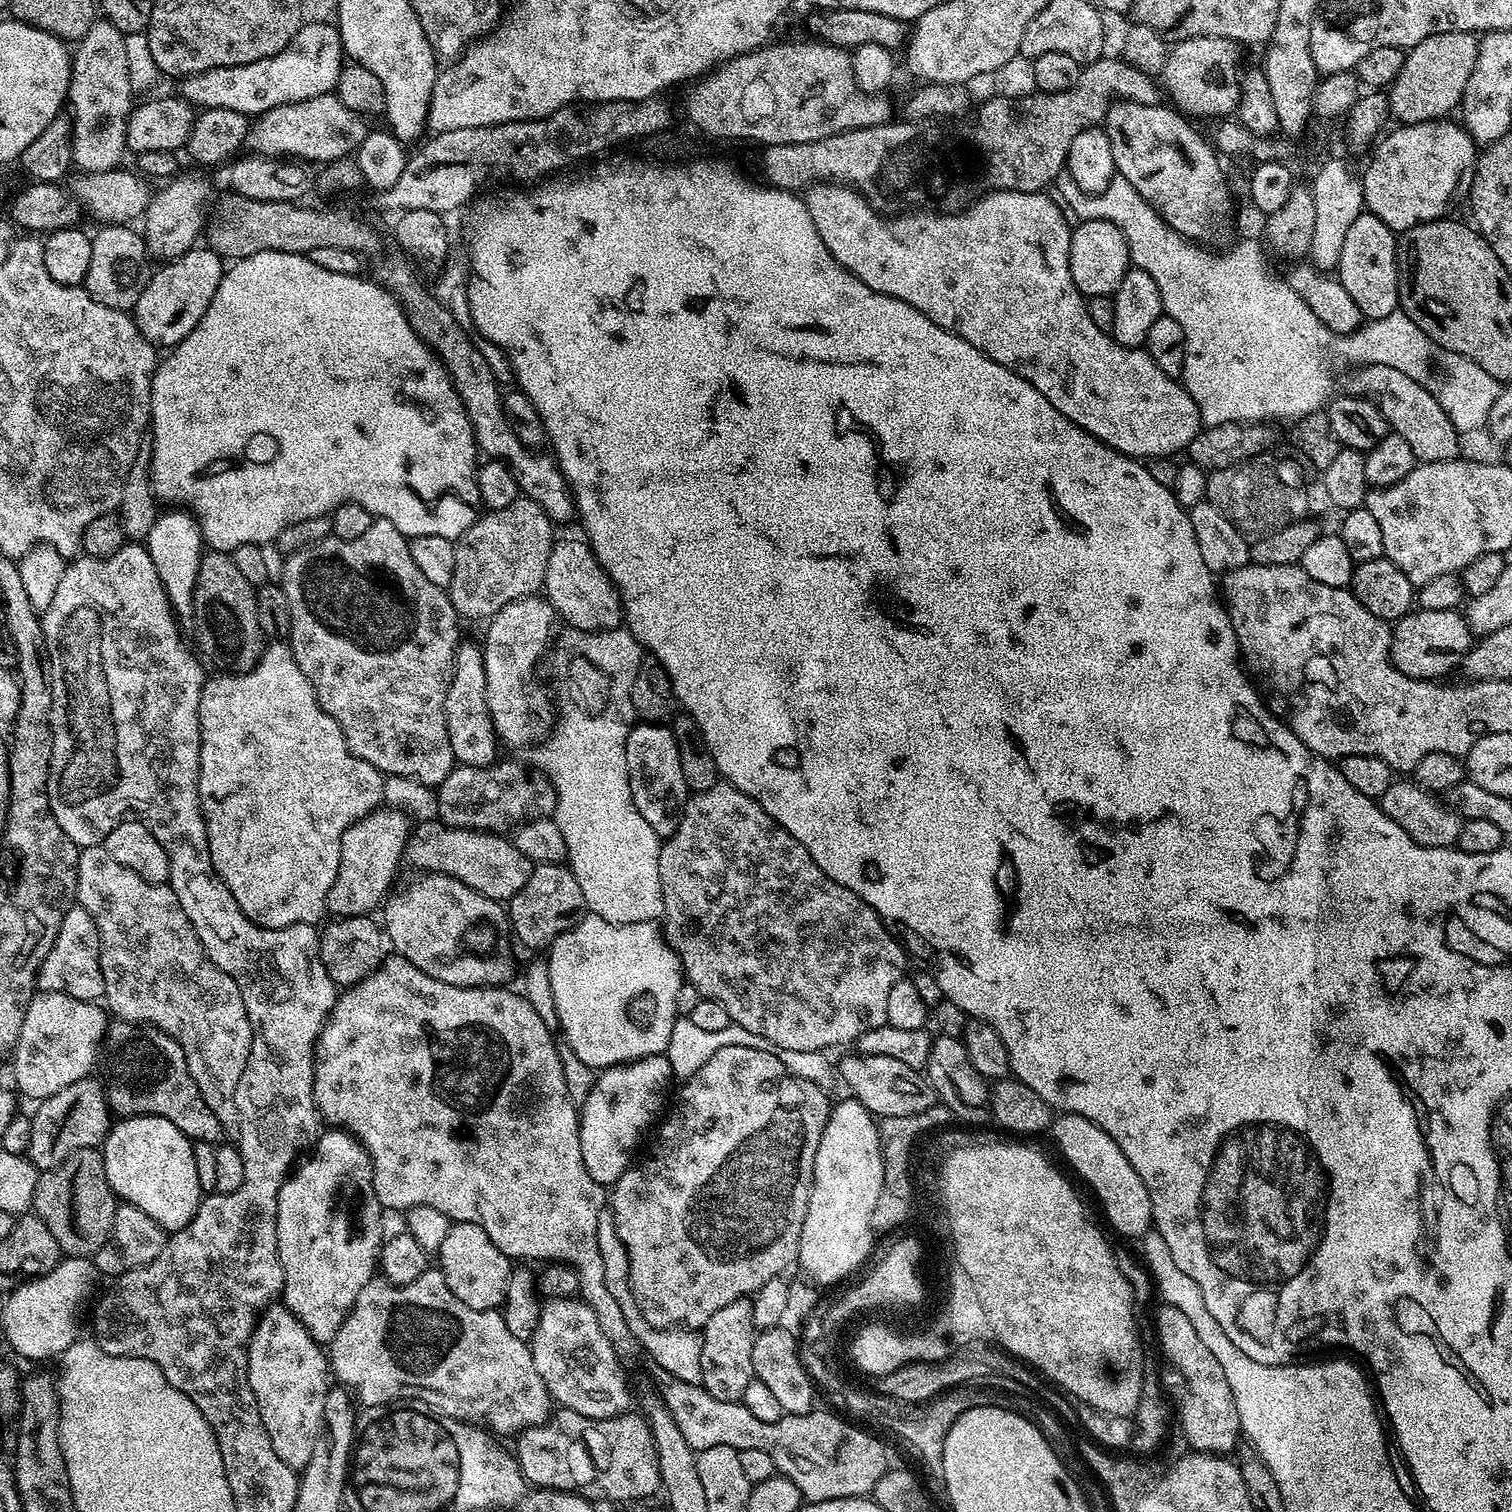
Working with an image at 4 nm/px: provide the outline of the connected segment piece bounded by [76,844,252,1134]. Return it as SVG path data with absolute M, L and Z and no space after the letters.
M95 844L89 848L81 848L78 854L76 898L79 907L85 908L90 914L90 918L94 918L94 922L98 926L100 965L104 983L102 1000L107 1011L117 1020L125 1020L131 1024L149 1024L152 1028L161 1028L166 1034L170 1034L170 1038L174 1038L174 1042L178 1042L178 1046L182 1046L182 1050L186 1054L188 1073L190 1078L194 1078L194 1082L198 1082L198 1090L202 1094L202 1098L206 1098L206 1106L210 1106L210 1110L214 1110L214 1115L218 1118L218 1122L222 1122L225 1133L235 1134L238 1130L238 1114L234 1106L234 1090L238 1090L238 1078L242 1078L242 1070L246 1070L246 1062L250 1058L252 1049L250 1018L246 1014L246 1002L242 1002L242 994L238 990L234 978L230 978L230 974L222 971L206 954L190 918L186 918L186 910L182 910L182 902L178 902L178 894L174 894L174 890L168 884L151 884L146 882L146 878L138 878L138 874L134 874L134 870L126 870L126 866L114 862L114 858L110 858L110 854L106 854L103 844Z

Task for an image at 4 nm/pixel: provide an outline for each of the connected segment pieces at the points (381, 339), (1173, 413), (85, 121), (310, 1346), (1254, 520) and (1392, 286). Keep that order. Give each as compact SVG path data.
M263 252L262 254L254 254L245 260L235 261L225 271L222 282L218 286L218 290L214 294L214 302L210 302L210 306L206 310L206 314L202 314L202 322L198 322L198 326L194 326L194 330L190 330L190 334L186 334L186 338L181 344L176 345L167 353L168 356L159 361L156 366L156 372L152 375L152 418L150 421L150 439L152 441L152 492L156 496L157 501L166 503L168 506L176 506L181 500L183 507L196 517L196 524L200 527L200 534L204 538L205 545L214 552L231 552L238 546L243 544L270 544L275 541L278 534L282 534L282 530L286 530L286 526L294 526L294 522L303 522L305 518L318 518L319 516L327 516L336 511L338 506L343 504L357 504L366 510L370 510L370 514L374 518L381 520L389 520L394 522L394 526L398 526L398 530L403 536L413 538L422 535L437 535L453 542L459 541L464 535L464 531L471 526L473 517L469 516L436 516L436 503L443 496L453 496L456 500L461 500L464 504L480 504L480 495L478 494L478 482L476 481L476 469L478 467L478 449L476 446L476 435L470 426L470 418L466 414L466 410L462 406L462 398L458 398L458 394L454 390L454 382L450 378L450 374L444 368L444 363L440 361L431 350L426 346L426 342L422 342L422 338L418 338L418 334L410 326L410 322L406 318L404 308L399 302L392 297L391 292L379 283L373 282L371 279L364 280L363 275L347 276L346 274L330 274L330 270L322 270L322 266L314 266L314 262L308 259L307 255L298 252Z
M821 182L809 189L806 192L806 203L808 209L810 210L810 218L814 218L814 227L818 229L818 238L822 238L822 242L826 242L826 250L830 250L830 254L837 262L841 264L843 268L846 269L850 274L854 274L864 283L866 286L870 286L870 290L878 290L878 294L890 294L890 298L898 298L902 302L906 302L910 306L914 306L914 310L918 310L922 314L926 314L926 318L930 318L938 326L942 326L946 330L950 330L954 334L958 334L966 342L970 342L970 346L974 346L978 350L982 350L982 354L986 354L994 362L998 362L1002 366L1006 366L1006 370L1010 370L1014 374L1018 374L1022 378L1026 378L1026 382L1030 382L1030 386L1034 386L1034 390L1038 390L1038 394L1042 394L1046 398L1046 402L1050 402L1050 406L1054 406L1054 410L1058 410L1058 414L1062 414L1070 422L1074 422L1082 430L1086 430L1091 436L1095 436L1096 439L1103 442L1106 446L1110 446L1114 450L1118 450L1124 456L1130 456L1133 458L1147 458L1149 456L1170 456L1175 457L1176 452L1183 453L1187 449L1188 444L1202 431L1202 425L1200 422L1200 411L1198 406L1194 402L1194 398L1190 398L1190 394L1184 388L1183 383L1179 379L1162 374L1162 370L1158 370L1158 366L1154 366L1154 358L1150 358L1150 354L1143 347L1139 348L1127 348L1122 346L1118 341L1116 341L1111 334L1111 331L1102 329L1096 325L1096 320L1094 317L1088 313L1089 301L1085 296L1080 293L1078 286L1074 286L1074 278L1070 274L1070 238L1072 237L1072 228L1070 223L1068 224L1069 217L1066 215L1065 209L1061 207L1055 199L1054 201L1048 197L1048 194L1044 192L989 192L980 197L980 199L975 200L973 204L968 205L967 208L955 213L955 214L941 214L939 211L936 212L924 212L928 210L920 210L917 216L908 216L912 214L900 214L887 224L885 217L881 213L877 212L875 208L869 204L866 197L860 195L859 192L847 187L841 186L839 184L834 184L831 182Z
M97 18L86 30L84 37L75 45L72 57L72 81L68 87L67 107L72 107L70 119L72 125L72 159L71 163L84 174L93 172L109 172L121 163L126 156L128 143L126 142L126 126L128 116L134 107L134 93L130 86L130 73L126 67L125 33L118 30L118 26L109 20Z
M283 1303L269 1304L256 1321L252 1340L248 1344L248 1385L250 1390L254 1390L254 1398L262 1414L262 1426L266 1426L266 1434L270 1434L270 1446L274 1446L278 1458L282 1458L286 1466L297 1470L304 1469L306 1462L310 1462L314 1454L314 1446L318 1446L320 1431L324 1429L330 1365L322 1345L308 1333L306 1326L302 1326L302 1322L298 1322L296 1315L284 1307Z
M1265 455L1255 456L1208 475L1207 501L1222 510L1231 524L1249 538L1265 536L1307 515L1305 492L1282 480L1267 460Z
M1367 210L1361 212L1358 218L1354 218L1350 231L1346 233L1338 279L1342 286L1346 286L1346 294L1354 298L1358 310L1362 310L1365 321L1386 318L1386 314L1397 311L1400 307L1396 237L1397 233L1393 232L1390 226L1386 226L1382 218Z

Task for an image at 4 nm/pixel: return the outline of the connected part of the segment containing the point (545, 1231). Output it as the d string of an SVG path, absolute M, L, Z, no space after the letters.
M395 954L385 955L384 961L375 968L362 982L353 984L350 988L345 988L337 995L336 1004L332 1007L332 1012L328 1016L328 1021L324 1024L324 1029L320 1031L319 1038L316 1039L316 1057L314 1058L314 1102L316 1108L320 1111L320 1119L325 1125L335 1126L337 1129L349 1132L350 1135L356 1137L360 1141L360 1145L368 1152L368 1157L372 1163L372 1181L374 1182L374 1194L378 1198L381 1208L398 1208L407 1210L414 1206L434 1206L434 1210L442 1210L442 1214L446 1214L446 1218L458 1224L473 1224L474 1226L482 1226L482 1230L486 1230L486 1238L490 1238L490 1242L494 1242L494 1246L498 1246L498 1250L502 1254L506 1254L508 1259L513 1262L519 1260L540 1260L539 1262L555 1262L557 1264L568 1264L578 1274L578 1282L580 1283L579 1299L590 1306L590 1310L594 1310L594 1314L598 1318L598 1326L602 1326L602 1334L606 1334L606 1342L610 1342L610 1346L614 1350L614 1354L621 1362L629 1362L636 1355L641 1355L642 1345L640 1340L634 1334L634 1330L630 1326L630 1322L626 1318L626 1314L622 1310L622 1306L618 1302L618 1298L614 1298L614 1294L610 1294L610 1286L606 1286L606 1266L602 1266L602 1250L598 1250L598 1222L606 1208L606 1188L605 1185L594 1182L594 1178L590 1178L590 1174L586 1170L586 1162L582 1162L582 1142L580 1141L580 1114L578 1105L570 1098L570 1090L566 1090L566 1074L564 1067L560 1061L560 1048L558 1044L552 1041L553 1029L546 1022L542 1022L542 1018L538 1018L538 1010L534 1010L534 1006L530 1006L530 1002L525 1000L519 991L507 992L509 989L504 986L495 988L463 988L462 986L450 986L450 982L438 982L438 978L430 978L430 974L422 974L422 970L418 970L418 966L414 966L414 962L406 962L406 958Z

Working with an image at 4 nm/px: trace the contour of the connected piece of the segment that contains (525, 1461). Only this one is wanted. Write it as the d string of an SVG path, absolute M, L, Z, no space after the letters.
M557 1407L544 1423L534 1426L533 1428L527 1428L525 1432L521 1432L515 1437L514 1443L516 1443L516 1448L514 1447L514 1455L517 1464L520 1466L521 1476L524 1477L529 1485L536 1484L532 1486L540 1490L555 1490L570 1493L575 1493L579 1490L585 1497L597 1498L596 1496L601 1496L604 1500L644 1500L647 1496L654 1495L655 1492L659 1493L661 1491L660 1471L658 1470L658 1454L654 1450L652 1431L643 1415L636 1413L635 1416L634 1412L635 1411L629 1410L625 1412L623 1416L606 1418L605 1420L591 1420L569 1408Z

